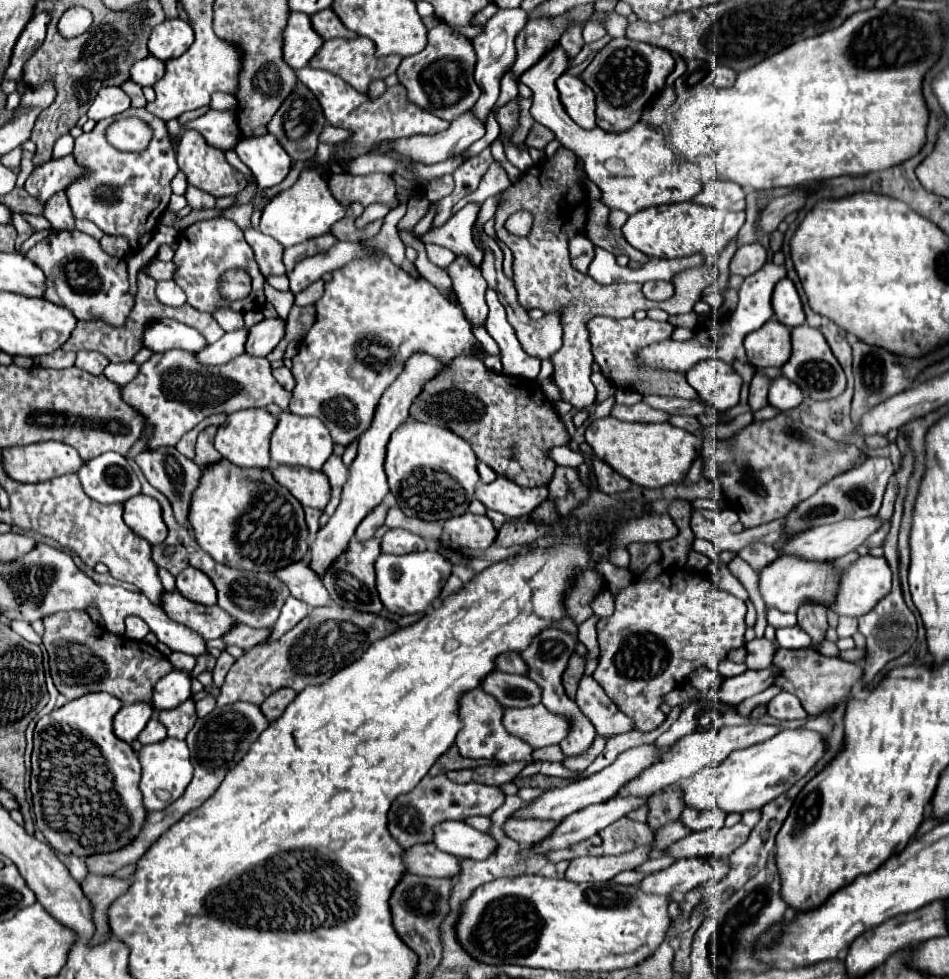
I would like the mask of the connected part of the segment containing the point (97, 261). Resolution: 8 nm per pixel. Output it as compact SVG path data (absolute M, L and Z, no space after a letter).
M80 230L50 234L28 250L26 256L46 274L46 300L70 308L78 320L98 318L112 326L124 326L134 306L134 298L128 292L130 284L124 258L106 254L98 240Z

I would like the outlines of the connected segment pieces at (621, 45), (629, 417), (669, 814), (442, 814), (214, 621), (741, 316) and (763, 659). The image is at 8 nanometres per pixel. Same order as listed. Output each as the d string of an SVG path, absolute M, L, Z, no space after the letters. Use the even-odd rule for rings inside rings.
M612 38L588 64L588 68L580 74L580 78L594 90L596 94L596 122L606 132L624 132L630 130L636 122L640 122L642 110L650 104L650 100L662 90L668 74L674 70L674 56L668 50L658 46L648 46L644 42L636 42L630 38Z
M644 402L634 404L634 406L614 406L612 416L624 422L668 422L668 414L662 410L654 410L646 406Z
M680 784L670 786L670 790L662 790L654 798L650 798L650 814L648 814L650 830L656 832L664 824L678 820L682 810L684 810L684 804L682 804Z
M424 776L420 784L408 792L398 796L392 802L392 808L388 812L388 830L392 838L402 846L414 846L414 844L426 844L432 842L432 826L444 820L464 820L466 816L490 816L498 806L502 806L504 794L498 786L488 784L456 784L448 776Z
M164 590L160 608L168 614L168 618L174 618L174 622L198 632L204 640L224 636L234 624L234 618L220 606L188 602L186 598L182 598L182 594L178 594L178 590Z
M768 262L766 266L762 266L762 270L758 270L756 274L750 274L744 284L738 290L738 306L732 312L732 318L728 322L724 322L724 326L698 326L694 336L686 342L676 342L676 340L666 340L666 342L654 342L650 346L644 346L642 350L638 350L638 364L640 368L650 368L650 370L670 370L670 372L682 372L686 374L690 368L694 368L698 362L706 360L706 358L720 358L728 364L734 362L742 362L742 364L750 364L746 354L744 354L744 334L758 330L764 322L768 322L774 314L772 314L772 290L776 286L778 280L782 280L786 276L784 266L776 266L772 262Z
M754 638L750 644L746 644L746 660L744 664L750 670L760 670L760 668L768 668L772 664L772 654L774 654L774 644L768 642L766 638Z

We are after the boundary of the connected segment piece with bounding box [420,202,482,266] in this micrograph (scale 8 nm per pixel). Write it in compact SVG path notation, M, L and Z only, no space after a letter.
M468 202L462 210L458 210L444 226L430 228L426 234L420 236L424 244L438 244L452 250L456 256L466 254L476 266L482 262L482 252L472 242L472 228L476 216L480 212L478 202Z

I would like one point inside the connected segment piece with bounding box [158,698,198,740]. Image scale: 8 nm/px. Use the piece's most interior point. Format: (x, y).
(178, 722)

